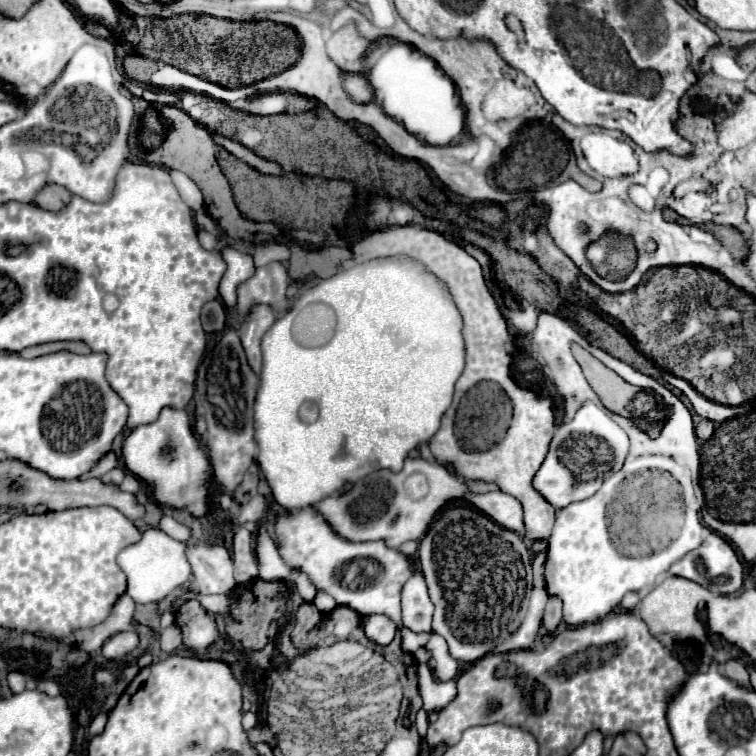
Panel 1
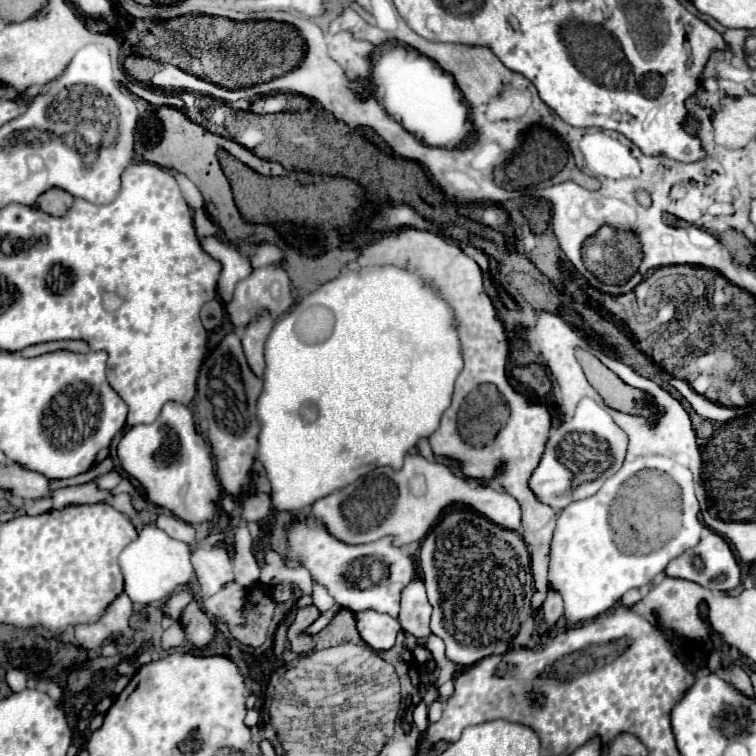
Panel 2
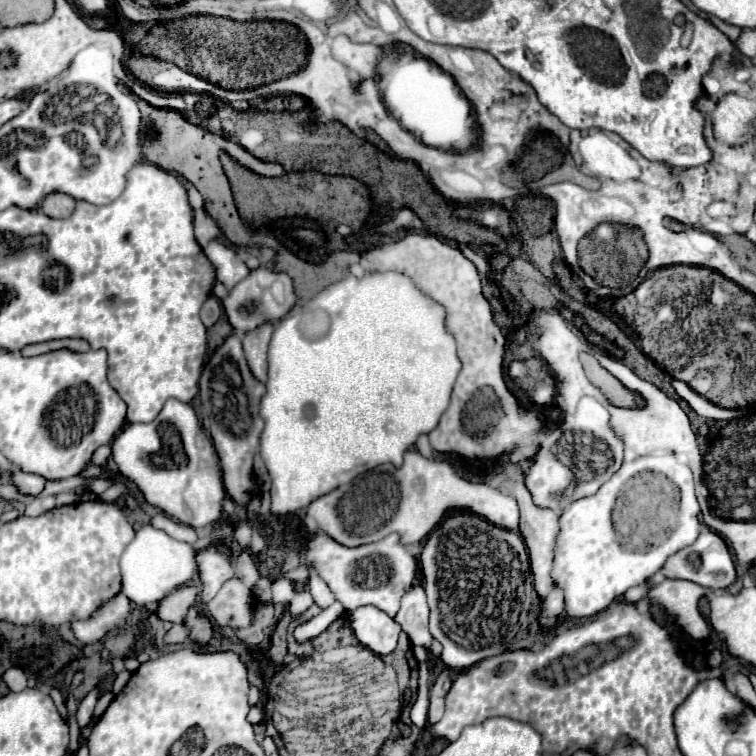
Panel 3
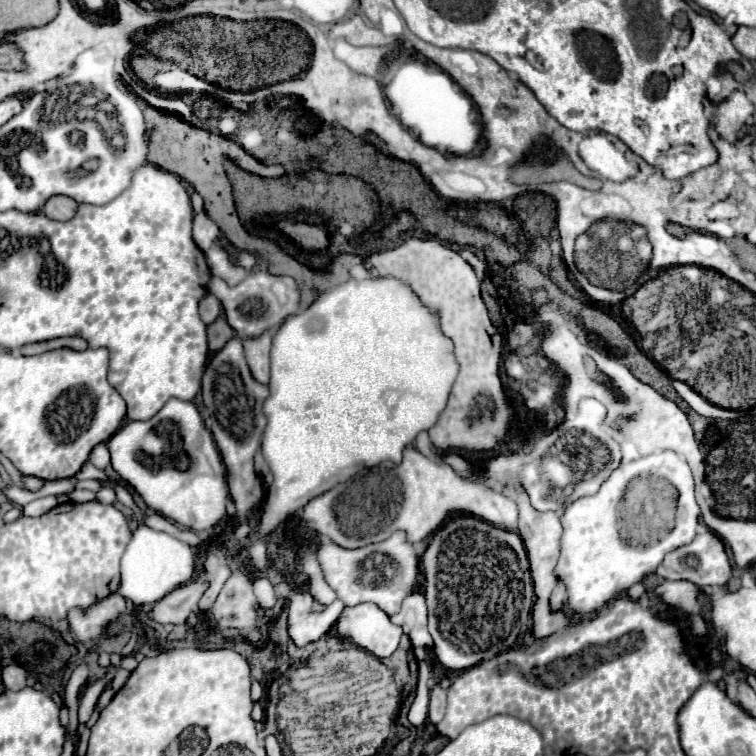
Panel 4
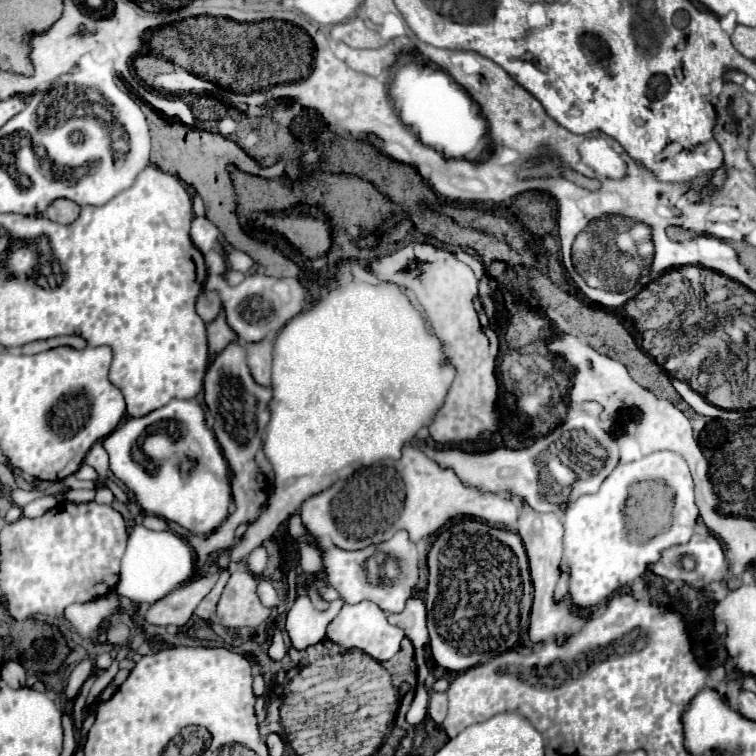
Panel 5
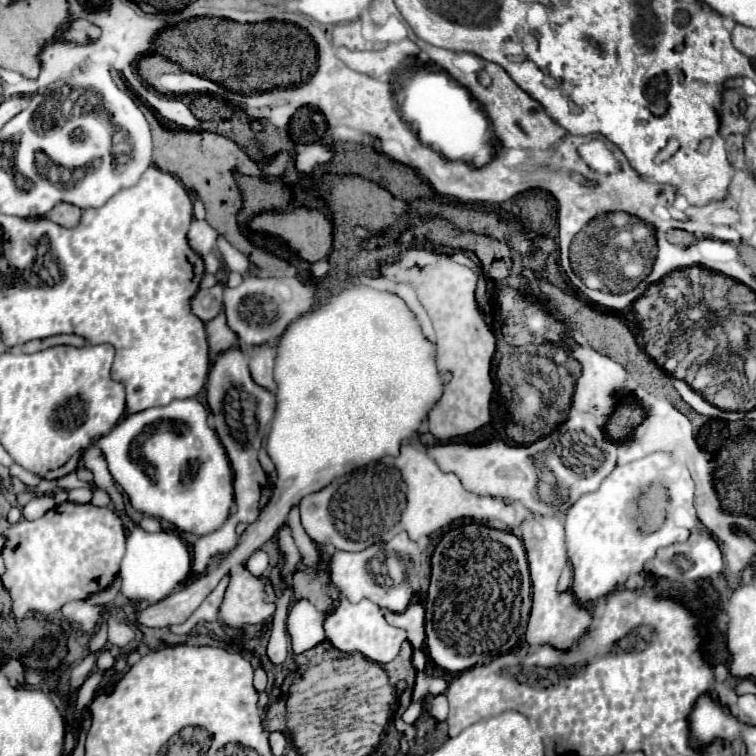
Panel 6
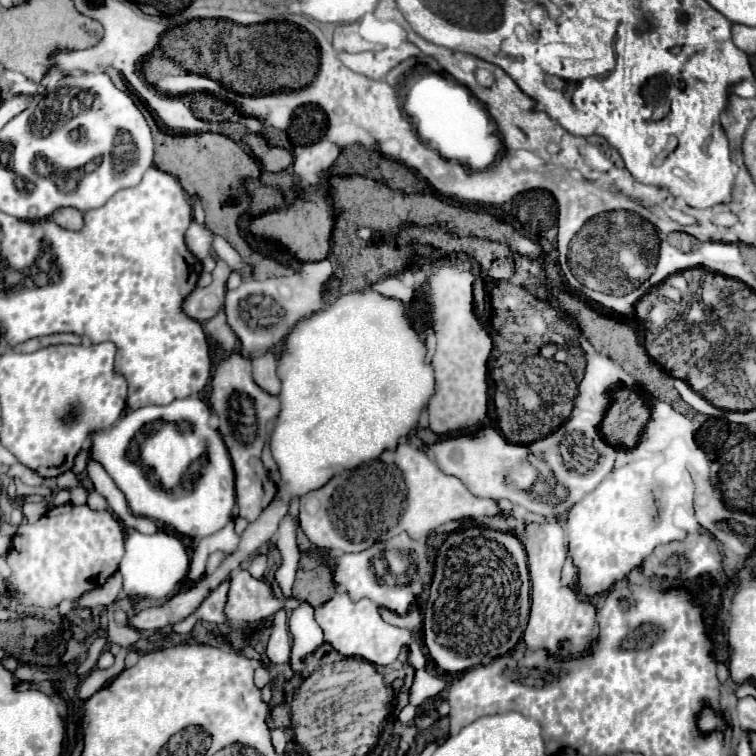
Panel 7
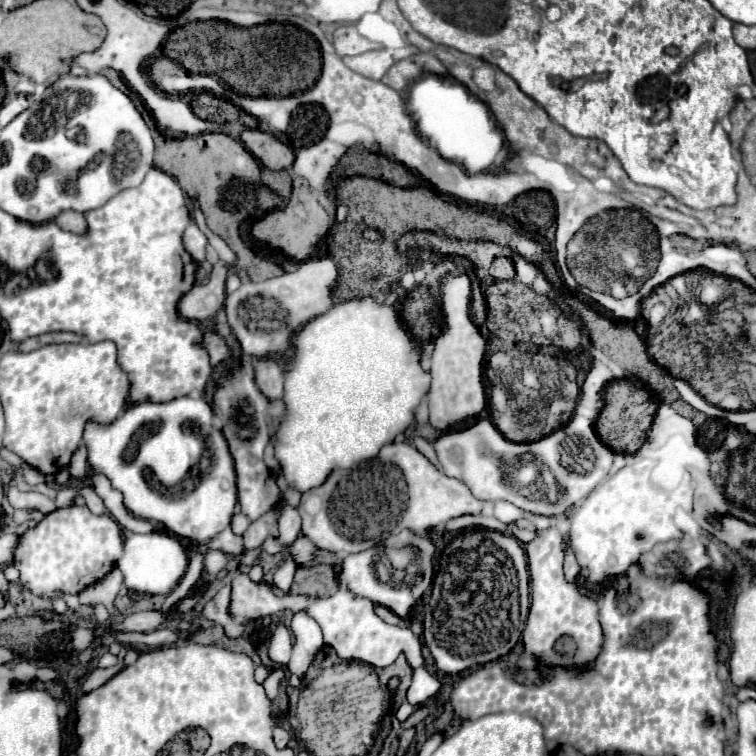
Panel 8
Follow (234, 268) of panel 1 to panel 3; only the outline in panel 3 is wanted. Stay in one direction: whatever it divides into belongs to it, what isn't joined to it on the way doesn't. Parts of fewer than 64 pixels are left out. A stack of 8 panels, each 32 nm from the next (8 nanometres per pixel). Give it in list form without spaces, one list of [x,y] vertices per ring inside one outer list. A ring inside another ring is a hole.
[[[210,240],[204,252],[214,262],[218,270],[218,280],[226,286],[226,290],[232,290],[240,280],[244,280],[250,274],[250,268],[244,264],[238,252],[224,246],[218,240]]]

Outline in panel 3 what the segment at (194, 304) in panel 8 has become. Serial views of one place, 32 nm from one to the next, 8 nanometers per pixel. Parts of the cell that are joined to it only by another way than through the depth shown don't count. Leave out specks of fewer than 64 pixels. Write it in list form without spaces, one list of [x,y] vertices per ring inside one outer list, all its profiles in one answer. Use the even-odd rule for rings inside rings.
[[[208,298],[206,302],[204,302],[204,306],[202,306],[202,310],[200,310],[200,320],[202,320],[202,324],[206,326],[206,328],[210,328],[210,326],[214,326],[218,320],[222,318],[222,304],[218,302],[218,298]]]

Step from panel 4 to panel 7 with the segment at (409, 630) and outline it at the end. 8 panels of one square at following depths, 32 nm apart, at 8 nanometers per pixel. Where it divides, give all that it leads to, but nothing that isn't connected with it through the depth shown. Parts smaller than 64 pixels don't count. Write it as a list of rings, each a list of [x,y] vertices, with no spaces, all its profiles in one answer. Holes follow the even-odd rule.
[[[410,608],[406,614],[396,614],[390,610],[382,610],[382,618],[398,628],[410,630],[412,638],[420,642],[420,628],[422,628],[422,610],[420,608]]]

